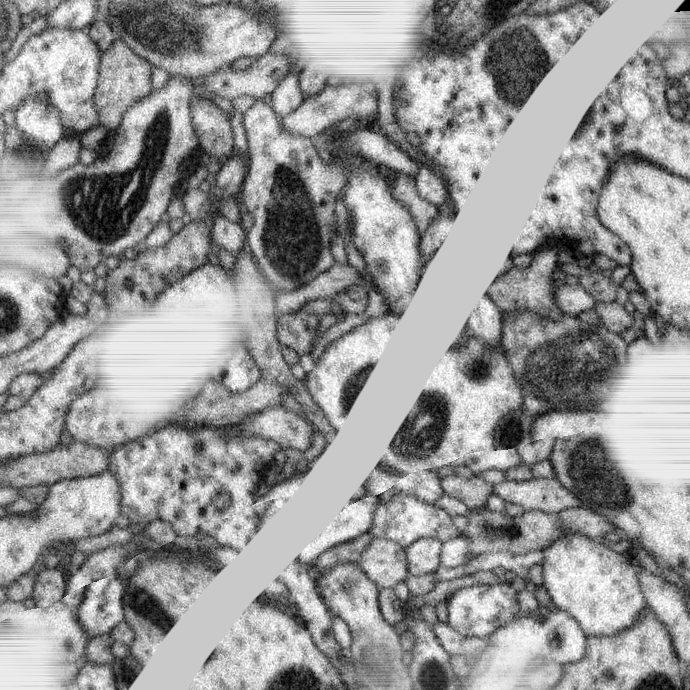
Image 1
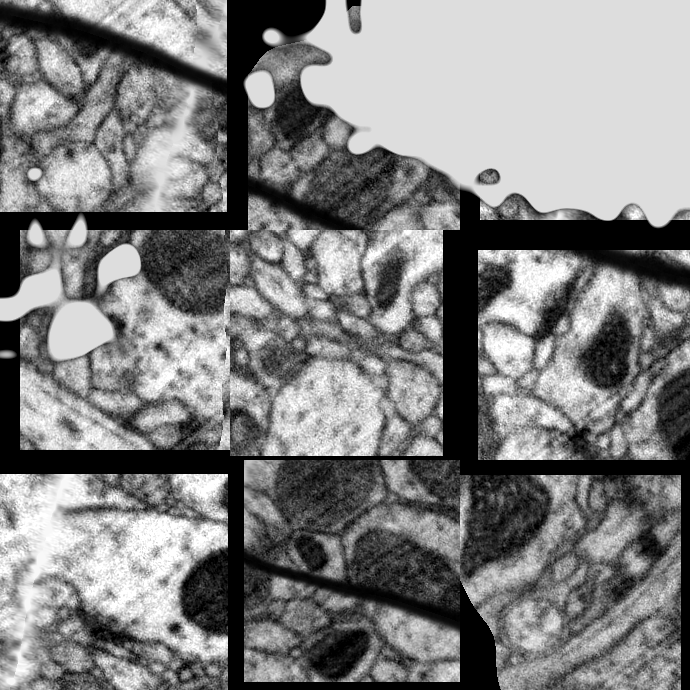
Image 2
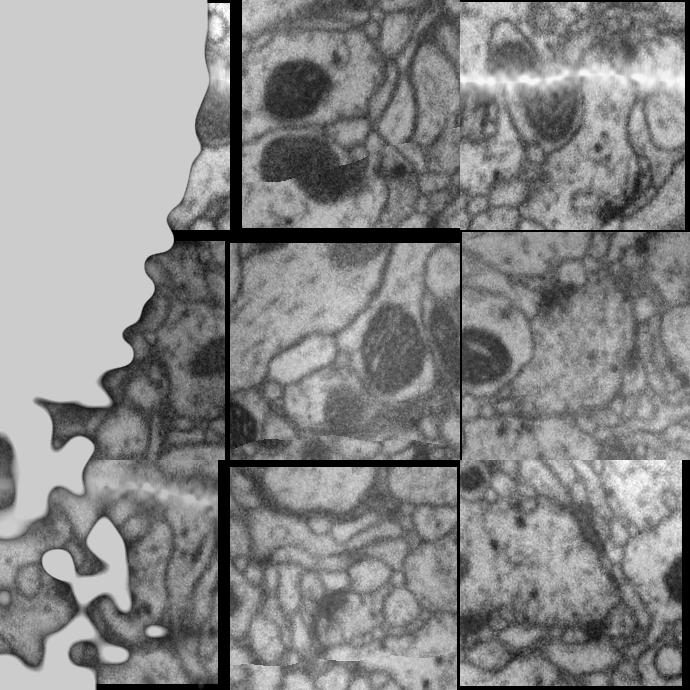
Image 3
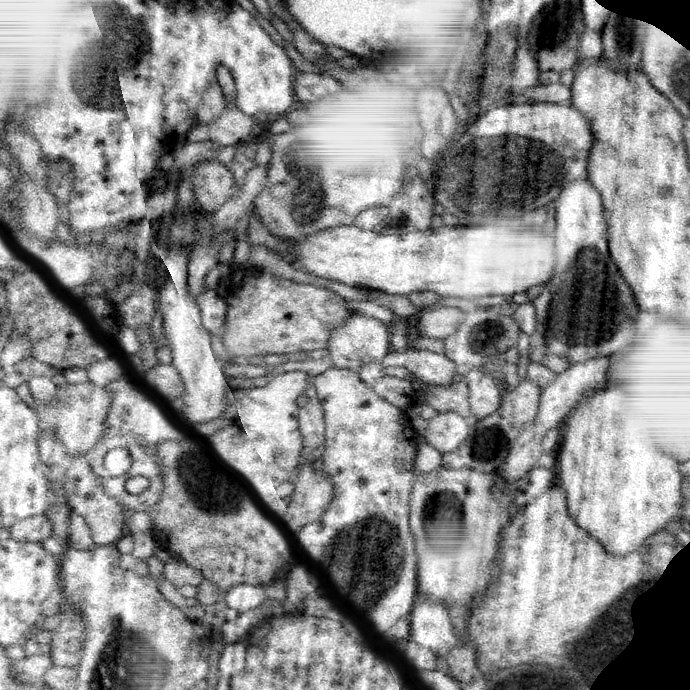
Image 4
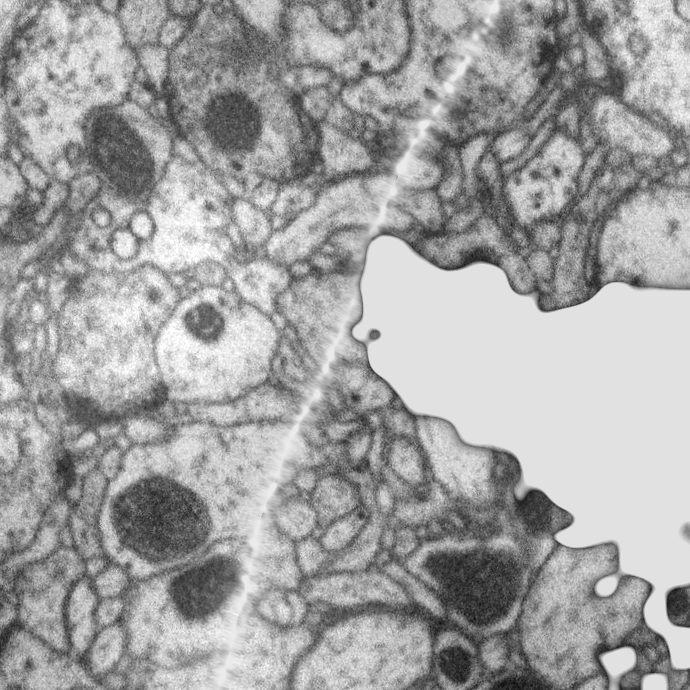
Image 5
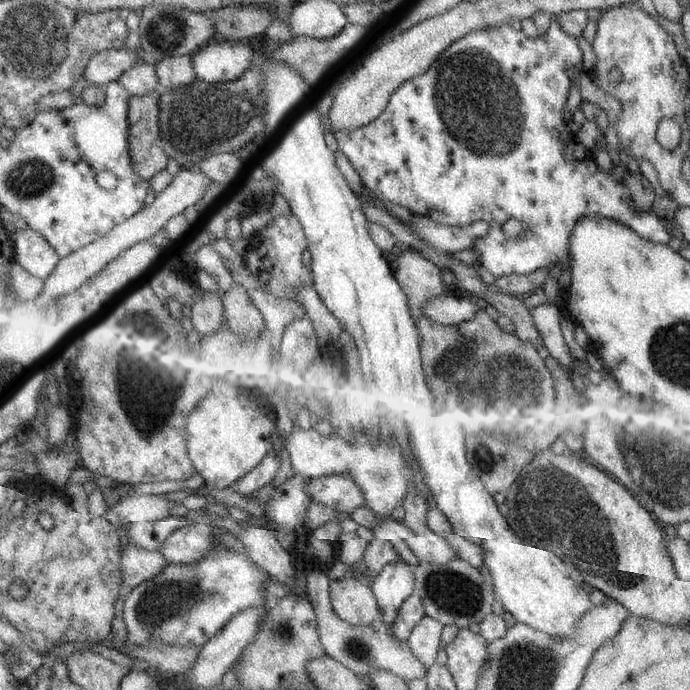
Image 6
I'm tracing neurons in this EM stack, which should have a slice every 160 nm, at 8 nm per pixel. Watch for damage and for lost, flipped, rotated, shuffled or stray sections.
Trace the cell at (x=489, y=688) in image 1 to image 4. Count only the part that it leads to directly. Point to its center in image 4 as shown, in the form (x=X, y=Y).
(x=586, y=309)

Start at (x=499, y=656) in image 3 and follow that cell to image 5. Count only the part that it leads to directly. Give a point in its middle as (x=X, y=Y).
(x=425, y=205)

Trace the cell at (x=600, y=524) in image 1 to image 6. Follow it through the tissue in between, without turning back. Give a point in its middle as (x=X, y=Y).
(x=455, y=593)

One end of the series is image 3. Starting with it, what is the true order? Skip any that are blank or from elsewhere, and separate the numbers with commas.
3, 5, 4, 6, 2, 1

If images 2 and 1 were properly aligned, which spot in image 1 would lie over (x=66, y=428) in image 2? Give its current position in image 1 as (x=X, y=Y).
(x=335, y=131)

